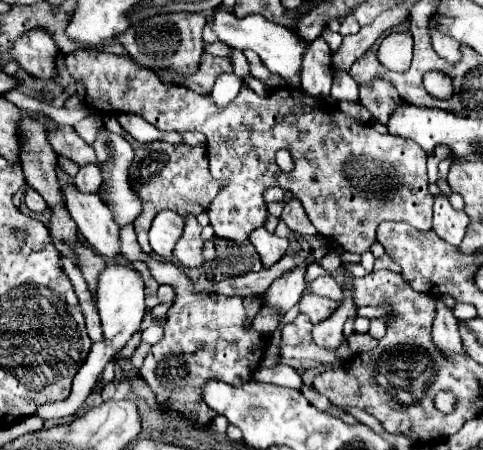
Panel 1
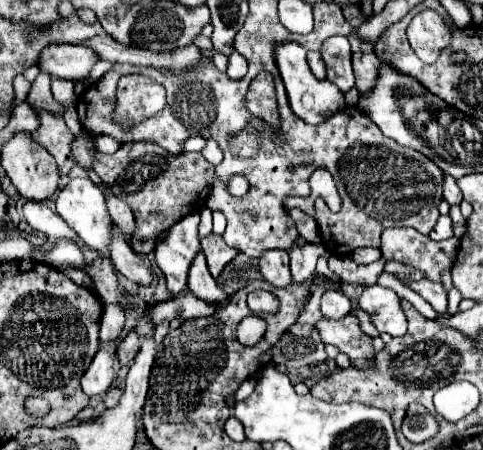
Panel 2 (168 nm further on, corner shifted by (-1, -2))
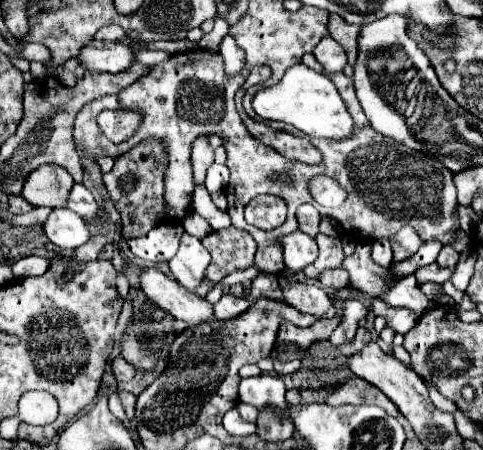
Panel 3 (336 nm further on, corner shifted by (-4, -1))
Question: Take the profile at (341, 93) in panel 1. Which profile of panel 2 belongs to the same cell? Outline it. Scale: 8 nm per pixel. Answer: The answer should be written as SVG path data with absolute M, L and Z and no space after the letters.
M333 36L323 42L321 58L327 66L327 80L337 84L341 92L347 92L355 86L353 68L351 68L351 50L345 36Z

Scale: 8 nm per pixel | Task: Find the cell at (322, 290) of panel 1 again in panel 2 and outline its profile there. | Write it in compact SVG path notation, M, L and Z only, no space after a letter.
M327 290L321 298L321 312L325 318L345 318L345 314L353 312L351 300L339 290Z

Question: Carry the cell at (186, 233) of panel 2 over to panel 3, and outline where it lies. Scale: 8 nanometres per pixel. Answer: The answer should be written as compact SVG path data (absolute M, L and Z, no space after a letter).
M184 233L178 253L168 261L172 277L186 289L196 289L210 263L210 253L200 239Z

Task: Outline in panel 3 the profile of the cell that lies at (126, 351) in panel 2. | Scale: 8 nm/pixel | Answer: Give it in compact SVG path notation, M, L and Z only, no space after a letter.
M120 355L112 361L112 371L114 371L114 375L116 375L118 381L130 381L134 377L132 365L124 357L120 357Z

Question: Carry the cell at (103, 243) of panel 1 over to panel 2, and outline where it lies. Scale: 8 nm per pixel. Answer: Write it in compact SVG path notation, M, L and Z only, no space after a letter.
M113 232L111 240L111 254L113 254L113 266L131 282L139 286L149 286L153 282L151 270L143 264L141 258L131 250L131 246L123 240L123 234Z

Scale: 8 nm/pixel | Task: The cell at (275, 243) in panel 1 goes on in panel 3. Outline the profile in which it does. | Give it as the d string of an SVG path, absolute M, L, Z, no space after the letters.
M280 273L280 277L282 277L284 301L290 303L292 307L304 313L318 315L318 317L324 315L328 307L332 307L332 301L328 299L326 291L320 289L316 283L300 283L300 281L294 281L286 273Z

